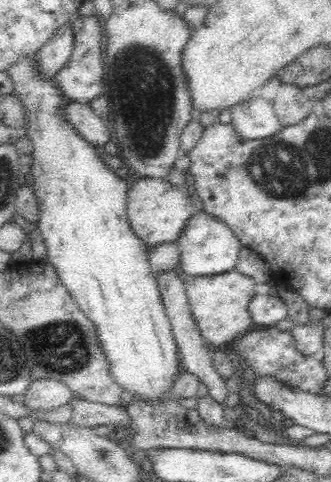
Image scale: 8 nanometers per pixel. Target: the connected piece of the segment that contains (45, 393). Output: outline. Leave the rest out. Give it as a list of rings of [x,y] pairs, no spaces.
[[[35,379],[32,386],[24,395],[24,405],[32,411],[48,412],[58,407],[68,404],[76,399],[70,386],[64,384],[64,381],[51,379]]]

